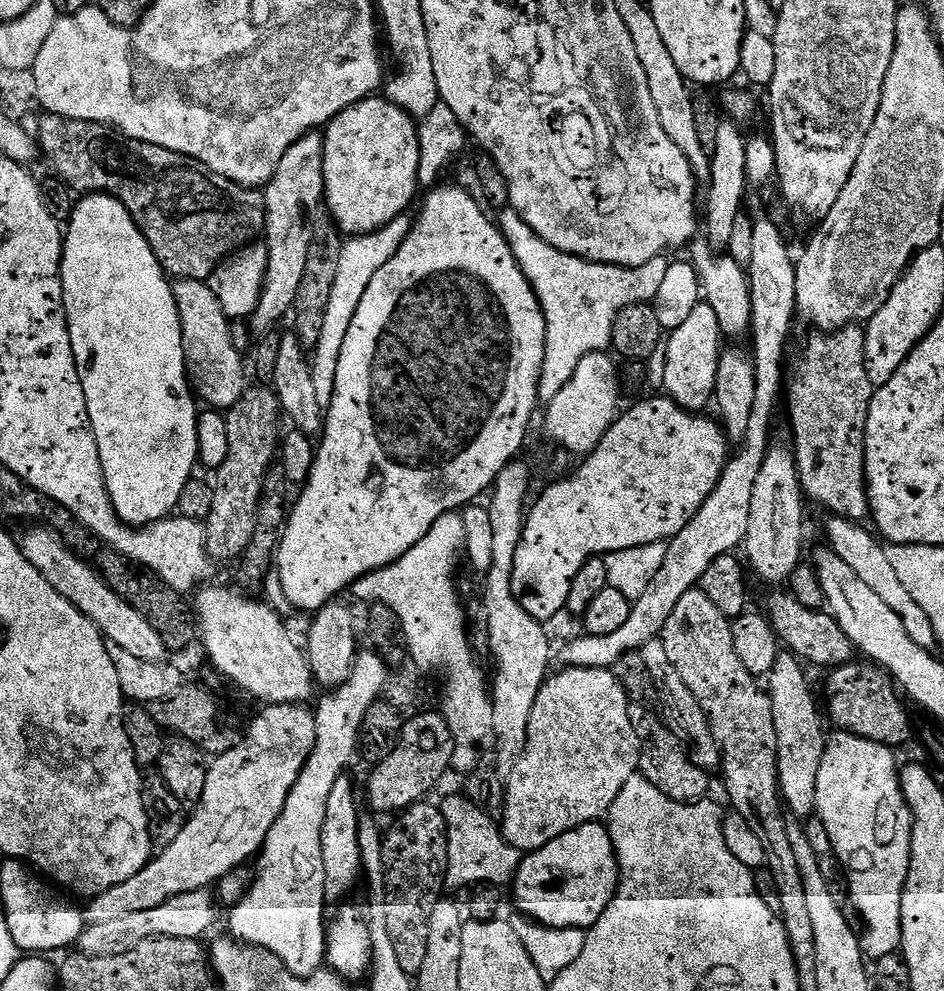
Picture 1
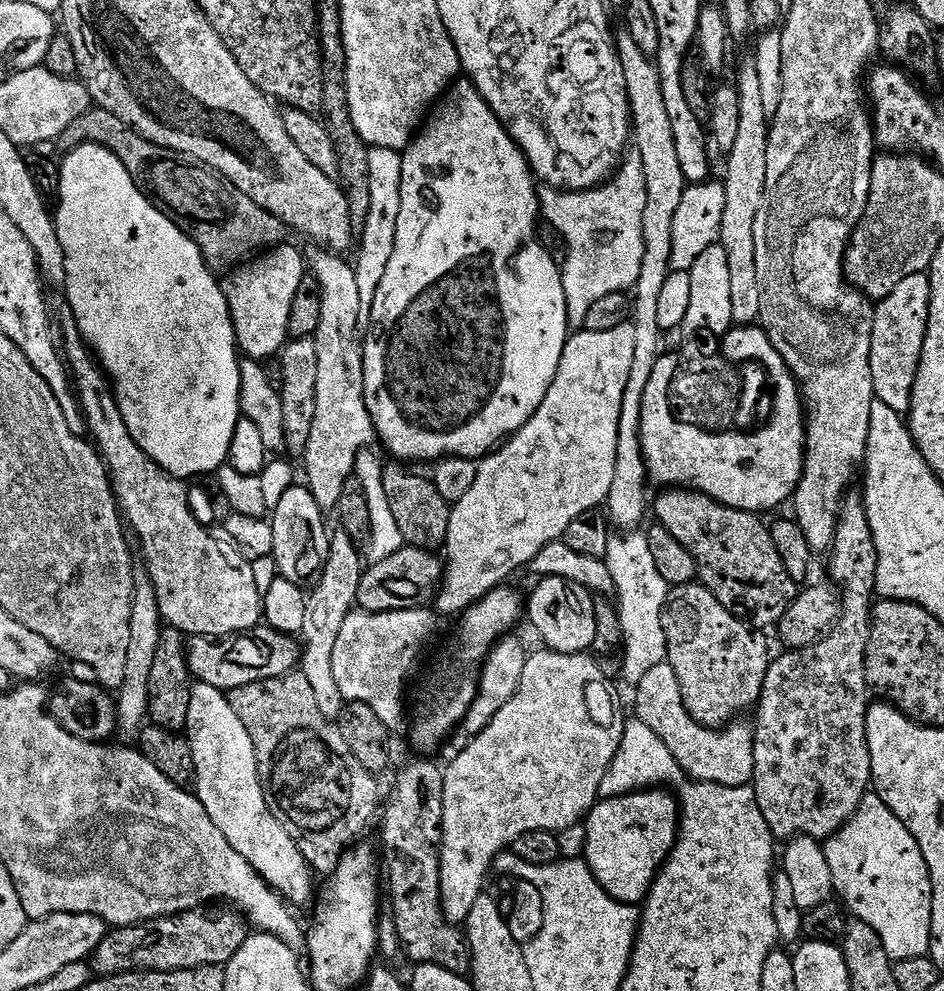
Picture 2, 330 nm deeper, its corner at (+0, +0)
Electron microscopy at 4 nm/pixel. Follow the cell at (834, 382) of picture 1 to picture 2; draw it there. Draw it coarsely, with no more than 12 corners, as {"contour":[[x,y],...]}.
{"contour":[[849,499],[835,630],[777,655],[754,719],[775,839],[827,841],[869,795],[879,556]]}

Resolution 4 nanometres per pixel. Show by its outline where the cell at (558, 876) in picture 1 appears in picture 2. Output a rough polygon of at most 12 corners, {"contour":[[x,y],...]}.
{"contour":[[668,790],[601,799],[583,821],[594,878],[643,905],[680,831]]}

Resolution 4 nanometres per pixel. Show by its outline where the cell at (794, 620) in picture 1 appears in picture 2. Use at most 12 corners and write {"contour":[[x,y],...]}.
{"contour":[[687,488],[654,500],[699,583],[756,630],[796,601],[769,525]]}

